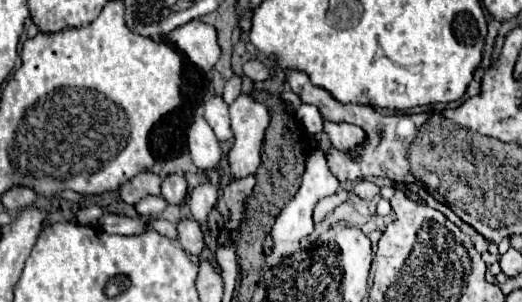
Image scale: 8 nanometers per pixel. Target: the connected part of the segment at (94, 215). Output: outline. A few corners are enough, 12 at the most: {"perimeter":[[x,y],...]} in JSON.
{"perimeter":[[85,207],[73,215],[81,225],[97,225],[101,207]]}

